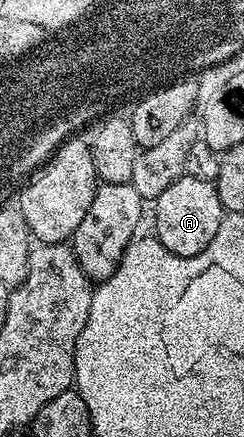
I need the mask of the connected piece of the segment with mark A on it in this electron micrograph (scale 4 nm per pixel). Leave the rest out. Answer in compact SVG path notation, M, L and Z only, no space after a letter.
M183 174L164 194L153 201L154 229L153 235L177 256L195 256L200 254L216 238L216 230L220 230L220 222L224 215L221 200L218 197L213 179L201 180L198 176Z

